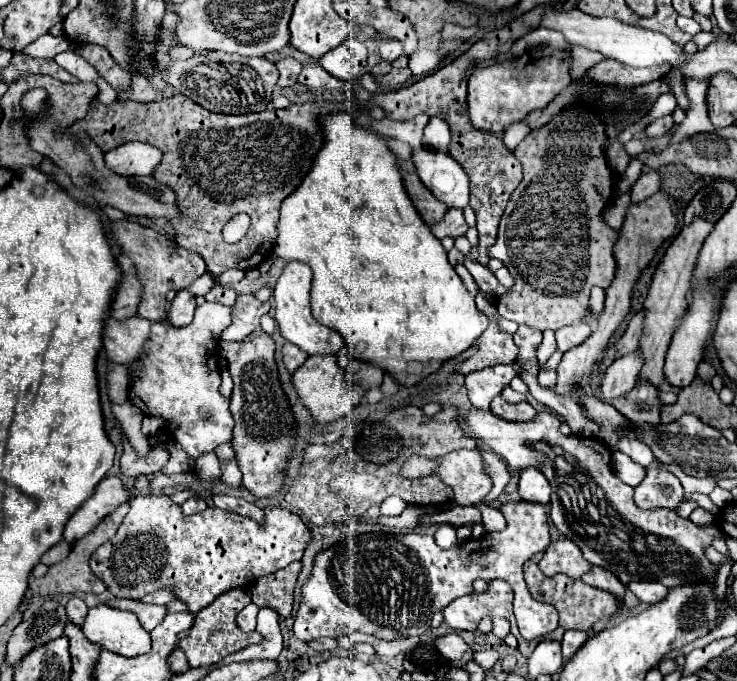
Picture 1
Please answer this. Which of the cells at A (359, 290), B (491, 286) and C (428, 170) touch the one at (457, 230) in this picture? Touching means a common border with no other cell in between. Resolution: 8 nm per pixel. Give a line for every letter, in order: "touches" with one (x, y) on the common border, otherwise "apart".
A: touches (433, 233)
B: apart
C: touches (456, 207)

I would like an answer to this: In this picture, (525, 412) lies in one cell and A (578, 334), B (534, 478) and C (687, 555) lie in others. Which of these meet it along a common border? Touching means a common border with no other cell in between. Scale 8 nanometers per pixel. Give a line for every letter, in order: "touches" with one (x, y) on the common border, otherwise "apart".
A: apart
B: apart
C: touches (509, 419)

